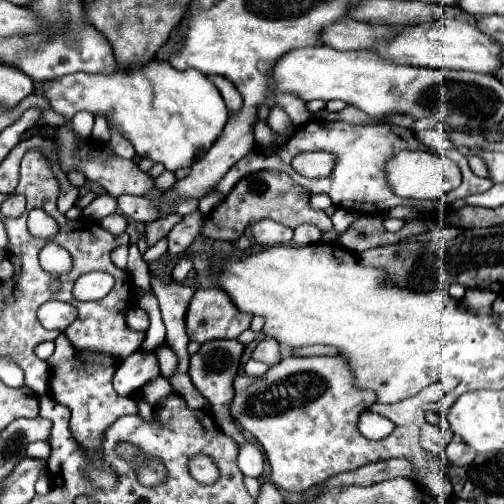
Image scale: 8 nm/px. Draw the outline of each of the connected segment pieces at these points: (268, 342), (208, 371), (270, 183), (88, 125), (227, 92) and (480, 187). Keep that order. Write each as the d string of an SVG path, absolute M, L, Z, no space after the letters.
M262 339L260 343L258 343L258 347L254 349L254 353L252 353L252 359L256 359L256 361L264 361L264 363L268 363L268 365L274 365L274 363L278 363L282 357L280 357L280 347L278 347L278 343L274 341L274 339Z
M236 339L234 341L208 341L200 347L200 351L196 355L190 357L190 379L194 383L194 387L208 399L210 403L210 411L212 411L212 417L214 421L218 423L218 427L230 435L236 443L244 443L246 439L242 437L242 433L236 429L230 413L228 413L228 403L232 401L234 397L234 389L232 389L232 381L238 373L238 365L240 365L240 355L242 355L242 349L244 345L238 343Z
M278 171L250 173L244 179L240 179L234 185L234 189L226 195L226 199L204 217L202 235L210 237L210 239L238 241L238 237L244 233L244 229L260 219L272 219L290 229L294 229L302 223L314 223L322 231L334 231L330 217L324 211L314 211L308 205L308 199L310 199L308 193L298 189L286 173L278 173Z
M80 111L74 115L72 119L72 131L82 137L82 139L88 139L90 133L92 133L92 125L94 125L94 117L86 111Z
M210 77L210 79L212 79L214 85L218 87L222 99L224 99L228 111L230 111L230 115L236 115L236 113L240 111L240 107L242 107L242 97L240 97L240 93L236 91L236 87L234 87L228 79L224 79L224 77Z
M456 149L450 151L448 157L458 163L458 167L460 167L460 171L462 171L462 183L460 183L460 187L456 187L456 191L450 191L450 193L444 197L446 203L452 203L452 201L456 201L456 199L464 199L464 197L468 197L468 195L486 192L493 186L489 178L476 177L476 175L470 171L470 167L468 167L468 159L466 159L464 155L460 155Z

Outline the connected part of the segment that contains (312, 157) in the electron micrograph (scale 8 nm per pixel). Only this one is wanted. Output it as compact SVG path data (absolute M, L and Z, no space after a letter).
M306 151L292 159L292 167L304 177L326 177L332 173L336 157L328 151Z

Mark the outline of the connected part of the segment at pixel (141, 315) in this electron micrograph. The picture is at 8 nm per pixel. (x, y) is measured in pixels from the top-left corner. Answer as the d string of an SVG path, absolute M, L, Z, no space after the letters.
M132 307L126 315L126 323L130 329L136 329L136 331L146 331L150 321L148 321L148 315L140 309L140 307Z

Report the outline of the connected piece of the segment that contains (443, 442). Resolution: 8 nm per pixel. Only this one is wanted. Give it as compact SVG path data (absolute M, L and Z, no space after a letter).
M426 423L420 429L420 445L436 457L444 457L444 451L446 451L446 445L450 443L450 439L452 439L450 431L444 433L436 425L430 425L430 423Z

